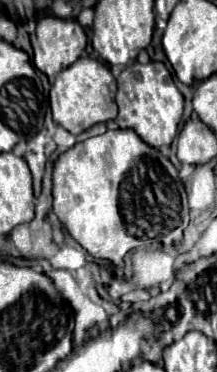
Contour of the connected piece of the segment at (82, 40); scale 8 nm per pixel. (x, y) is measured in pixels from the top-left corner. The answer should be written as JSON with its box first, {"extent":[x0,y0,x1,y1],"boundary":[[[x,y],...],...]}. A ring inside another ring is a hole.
{"extent":[35,17,87,77],"boundary":[[[45,17],[37,23],[39,49],[35,67],[47,77],[55,77],[67,65],[75,63],[87,45],[85,29],[75,19]]]}

